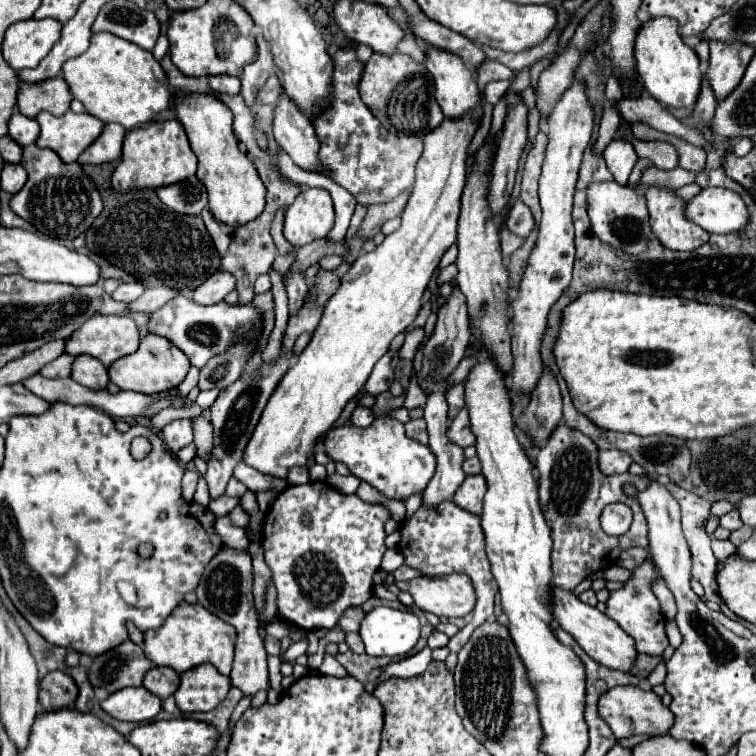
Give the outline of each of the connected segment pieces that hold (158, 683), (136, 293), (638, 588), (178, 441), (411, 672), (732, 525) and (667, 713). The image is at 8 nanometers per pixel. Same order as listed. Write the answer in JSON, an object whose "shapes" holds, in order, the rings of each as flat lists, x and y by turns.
{"shapes":[[[152,667,148,671,148,675,144,675,144,687,160,697,162,701,170,695,174,695,174,691,178,689,178,683,180,683,180,675,172,669,172,667]],[[130,281,130,283,124,283,124,285,120,285,114,293,112,293,112,297,116,299,116,301,124,301,124,303,132,303,134,299,138,299,142,293,144,293,144,285,142,283,136,283,136,281]],[[646,557,630,575,630,579,624,583,622,589,612,591,606,603,606,615,614,619,630,637,636,639,636,649,638,653,648,653,648,655,662,655,664,649,668,647,668,637,664,631,664,615,660,611,660,603,656,595,652,593,652,583,660,579,658,569,654,567,652,559]],[[178,419,178,421,172,421,170,425,166,425,162,429,162,437,168,445,168,449,172,453,180,451,182,447,186,447,188,443,192,443,194,439,194,427,192,427,192,419]],[[424,647,420,653,416,653,416,655,412,655,412,657,406,657,406,659,402,659,402,661,390,663,390,665,382,671,380,679,378,679,376,683,368,683,366,689,372,693,374,687,376,687,378,683,382,683,384,679,388,679,388,677,404,677,404,679,408,679,408,677,414,677,414,675,422,673,422,671,428,667,430,659,432,659,430,653,432,653,432,649,430,649,430,647]],[[732,509,730,513,722,515,722,517,720,517,720,525,722,525,724,529,728,529,728,531,734,531,734,529,742,527,742,521,740,521,740,515,738,515,738,509]],[[636,685,608,689,598,701,598,713,608,723,616,739,632,735,666,735,670,725,674,723,672,711,662,705,660,697,654,691,642,691]]]}

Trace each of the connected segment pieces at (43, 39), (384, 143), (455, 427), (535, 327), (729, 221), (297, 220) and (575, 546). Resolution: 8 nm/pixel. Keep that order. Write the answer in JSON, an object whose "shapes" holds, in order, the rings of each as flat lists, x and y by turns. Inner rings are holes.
{"shapes":[[[30,19,14,23,4,37,2,51,6,63,14,71,34,69,58,43,60,23,54,19]],[[342,49,340,53,334,55,334,101,330,103,328,111,322,113,322,117,314,119,314,129,322,143,320,161,324,163,326,169,330,169,330,177,338,185,348,189,358,199,358,203,372,205,372,203,388,201,388,199,396,197,400,191,412,187,414,169,422,155,422,141,418,137,390,133,380,125,380,121,368,111,368,107,362,103,362,99,358,95,356,83,360,81,360,73,362,73,362,63,358,61,354,49]],[[466,407,456,415,452,425,448,427,448,437,460,447,468,447,468,445,476,443,476,435,470,429,470,417,468,417,468,409]],[[582,85,570,87,562,99,552,109,548,119,548,145,546,157,540,175,540,205,542,219,538,227,538,239,530,253,528,267,524,271,518,297,512,301,512,353,514,353,514,371,510,377,510,387,514,393,532,391,536,379,542,371,540,343,546,331,548,313,552,305,560,299,564,289,570,285,572,267,574,267,574,235,572,235,572,195,578,179,578,167,582,153,590,141,594,125,592,107,584,95]],[[724,187,702,189,700,195,696,195,694,199,688,201,686,215,694,223,698,223,704,231,708,231,708,233,720,233,720,235,738,233,738,231,742,231,750,223,750,213,748,213,746,203,742,201,742,197,736,191,730,191,730,189,724,189]],[[306,187,290,207,286,207,284,237,290,245,302,247,318,237,326,237,334,225,334,203,326,189]],[[560,423,546,445,536,451,536,467,540,473,540,505,544,519,552,529,554,541,552,573,556,587,572,591,586,577,590,577,594,569,608,569,614,565,622,551,630,547,648,549,648,523,644,519,642,507,636,497,628,497,624,493,626,483,632,483,638,491,644,489,644,475,604,475,598,469,598,447,592,443,592,439,582,435,578,429,568,427,566,423],[610,503,626,503,634,513,630,529,620,537,606,535,600,527,600,513]]]}

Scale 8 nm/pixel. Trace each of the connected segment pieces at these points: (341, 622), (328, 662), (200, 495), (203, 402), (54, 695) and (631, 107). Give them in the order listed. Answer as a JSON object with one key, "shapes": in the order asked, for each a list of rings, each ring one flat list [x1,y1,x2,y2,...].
{"shapes":[[[348,607,348,609,342,613,342,617,338,619,336,629,340,629,342,633,356,633,362,617,364,617,362,607]],[[325,654,318,672,323,675,335,677,344,677,347,675,345,668,335,659,334,656,330,654]],[[200,477,200,481,198,481,198,487,196,487,196,493,194,493,194,501,196,503,200,503,200,505,208,505,208,501,210,501,210,493,208,493,208,487,206,487,206,481,204,481,204,477]],[[215,387,214,389,208,391,202,391,199,393,198,398,196,399,196,403,203,408,210,407,213,402,217,399,220,394,220,389]],[[52,671,40,681,40,705,42,711,58,711,74,707,78,687,74,679,62,671]],[[646,91,638,99,622,98,622,101,616,103,616,108,620,109,622,117,629,123,646,123,658,131,678,135,680,139,696,147,702,147,702,143,706,143,698,131,692,131,690,127,682,127,682,123,656,99,646,95]]]}

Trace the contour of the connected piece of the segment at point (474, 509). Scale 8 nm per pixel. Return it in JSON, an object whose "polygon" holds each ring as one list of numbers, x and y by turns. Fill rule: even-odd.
{"polygon":[[468,475,454,493,454,503,470,513,482,513,482,501,486,493,486,479,482,475]]}

